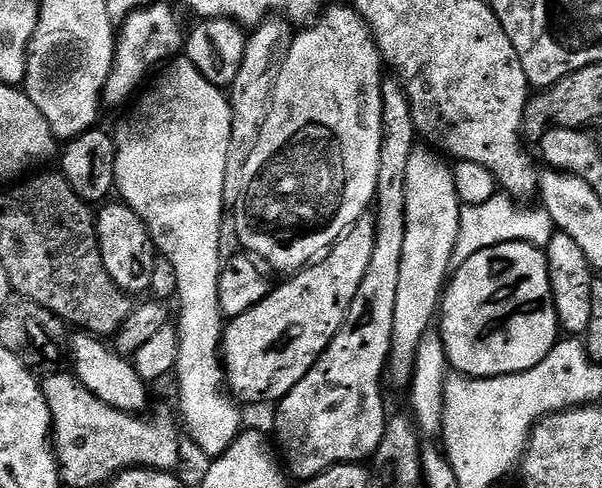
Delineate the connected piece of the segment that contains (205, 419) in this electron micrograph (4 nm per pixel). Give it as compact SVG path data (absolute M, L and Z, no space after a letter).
M184 55L174 56L172 60L170 60L168 64L164 66L163 72L165 72L165 74L163 74L162 77L154 83L153 86L151 86L152 84L150 84L148 88L144 90L144 93L146 92L145 98L143 98L142 101L139 102L138 105L130 111L129 117L125 117L122 119L121 126L119 126L118 129L115 129L115 140L117 142L117 158L115 159L115 179L117 180L117 184L115 186L115 189L118 194L121 192L120 200L124 202L124 204L129 205L131 207L131 211L135 211L135 215L139 215L139 219L143 219L143 223L147 227L147 231L149 232L149 234L151 235L151 239L153 240L154 250L156 250L156 252L160 254L162 258L169 260L171 265L175 269L176 278L178 280L178 289L175 297L177 301L181 300L181 314L179 314L178 317L176 314L175 317L175 328L177 331L177 367L175 370L175 377L178 377L177 389L179 392L181 392L181 413L179 409L179 421L180 424L183 426L184 432L187 434L187 437L187 432L189 432L190 439L193 440L194 443L197 444L198 447L206 453L206 458L212 459L215 457L221 457L223 455L223 451L227 451L227 447L231 447L231 443L234 439L236 439L238 435L241 434L241 430L243 428L243 422L241 422L241 413L239 410L237 410L237 408L239 408L238 402L234 400L234 398L230 396L230 394L227 392L227 386L225 383L225 371L223 368L223 358L221 355L223 318L221 315L221 308L218 305L219 275L221 274L221 267L223 264L223 252L221 253L221 224L223 224L224 221L226 224L227 221L227 202L225 200L225 176L227 175L227 151L231 151L231 123L233 122L233 108L231 108L229 105L229 99L226 90L222 88L222 86L220 85L212 85L212 83L210 83L210 81L208 81L208 79L206 79L206 77L204 77L203 74L199 71L199 67L195 67L195 63L191 63L191 59L189 57Z

